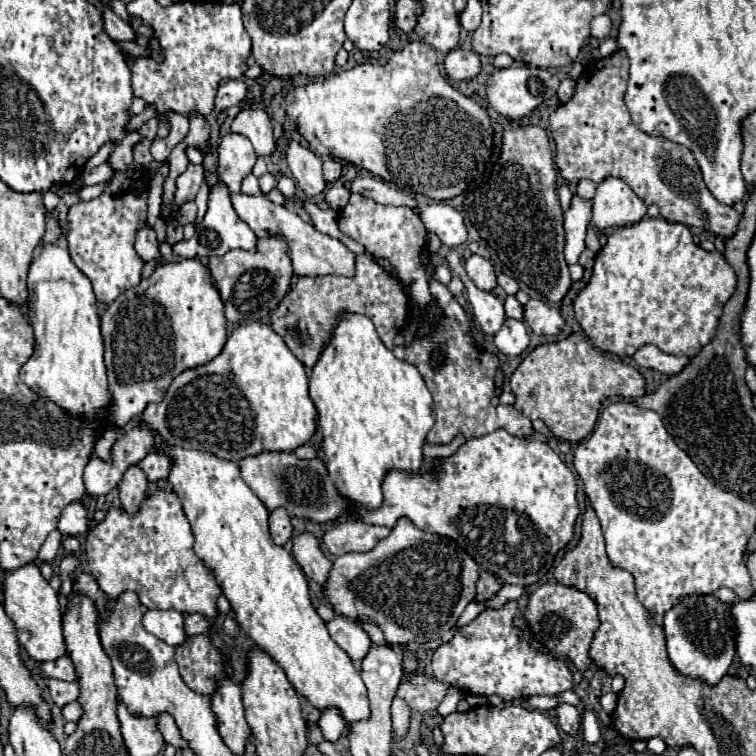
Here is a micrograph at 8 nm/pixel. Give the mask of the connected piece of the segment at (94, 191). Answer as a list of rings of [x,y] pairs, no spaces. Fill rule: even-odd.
[[[98,184],[98,186],[84,186],[84,188],[80,188],[80,190],[76,192],[76,196],[78,196],[78,200],[80,200],[80,202],[92,200],[92,198],[96,198],[96,196],[100,196],[100,194],[104,192],[104,186],[106,186],[106,184]]]

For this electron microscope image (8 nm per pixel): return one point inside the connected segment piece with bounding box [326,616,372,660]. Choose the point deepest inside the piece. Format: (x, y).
(346, 633)

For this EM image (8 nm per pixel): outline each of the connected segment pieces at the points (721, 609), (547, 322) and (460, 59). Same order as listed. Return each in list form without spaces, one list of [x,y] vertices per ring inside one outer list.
[[[688,596],[664,616],[664,632],[668,646],[672,646],[672,664],[678,672],[700,678],[708,684],[720,682],[720,678],[728,672],[736,648],[734,624],[730,622],[730,614],[726,614],[724,602],[714,596]]]
[[[528,300],[524,306],[524,320],[530,330],[538,336],[552,336],[558,334],[564,326],[564,318],[558,306],[550,306],[542,300]]]
[[[454,48],[444,60],[444,70],[452,80],[470,80],[480,72],[480,58],[472,50]]]

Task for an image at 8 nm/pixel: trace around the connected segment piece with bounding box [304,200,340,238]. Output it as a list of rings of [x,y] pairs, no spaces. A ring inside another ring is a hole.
[[[306,200],[304,202],[304,210],[310,214],[310,218],[312,218],[312,224],[322,232],[322,234],[328,234],[328,236],[334,236],[334,238],[338,238],[338,234],[340,234],[340,230],[338,230],[338,226],[336,226],[336,212],[334,210],[320,210],[314,202],[310,202],[310,200]]]

